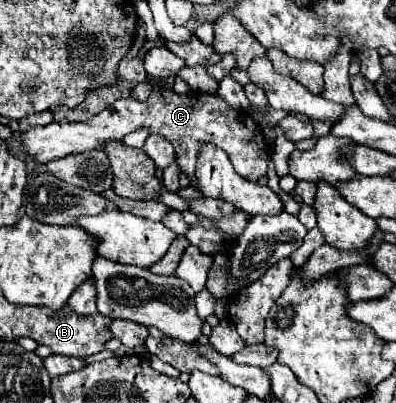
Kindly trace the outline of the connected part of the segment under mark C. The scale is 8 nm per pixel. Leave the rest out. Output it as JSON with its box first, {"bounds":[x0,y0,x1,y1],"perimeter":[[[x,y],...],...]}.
{"bounds":[22,76,270,188],"perimeter":[[[150,76],[148,82],[152,86],[152,92],[146,102],[138,102],[134,98],[116,100],[112,106],[104,108],[100,114],[96,114],[88,122],[76,122],[76,124],[52,122],[48,126],[36,126],[36,128],[24,132],[22,144],[24,144],[26,152],[36,162],[46,164],[50,160],[64,158],[68,154],[80,154],[86,150],[102,148],[110,140],[122,142],[126,134],[130,134],[138,128],[148,128],[150,134],[164,136],[168,142],[172,142],[172,146],[176,150],[178,166],[190,178],[192,188],[196,188],[194,164],[196,164],[198,148],[204,142],[212,142],[212,144],[220,146],[228,154],[234,170],[244,180],[256,182],[260,176],[266,174],[270,150],[264,142],[260,128],[256,130],[256,122],[250,118],[250,114],[246,110],[236,110],[236,108],[228,106],[228,102],[224,102],[220,96],[212,96],[212,94],[194,92],[194,94],[180,96],[162,78]]]}

